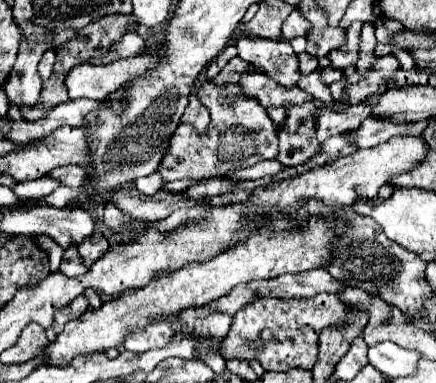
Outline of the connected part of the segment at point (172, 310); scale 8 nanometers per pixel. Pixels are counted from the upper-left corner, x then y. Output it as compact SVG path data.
M311 221L305 233L281 233L271 239L263 235L251 235L249 239L235 243L231 249L215 255L209 261L185 265L165 277L155 279L147 287L129 289L121 297L103 303L99 309L89 309L79 319L69 321L59 339L51 341L39 357L45 359L45 365L67 367L79 355L105 353L109 347L121 347L127 335L143 331L147 325L157 321L157 317L177 315L189 307L197 309L211 305L219 297L229 295L237 285L323 267L329 261L327 243L331 243L339 233L341 225L337 225L337 229L331 233L323 221Z

